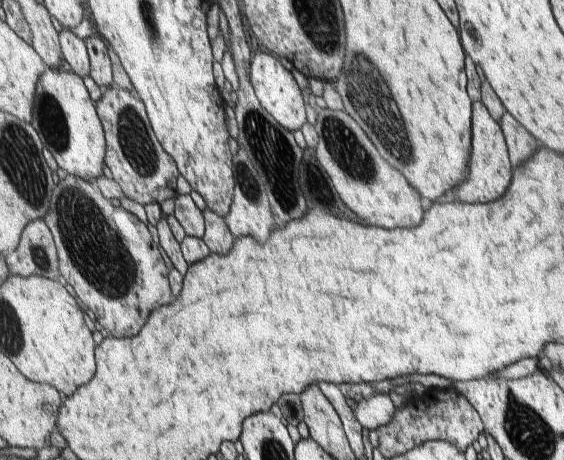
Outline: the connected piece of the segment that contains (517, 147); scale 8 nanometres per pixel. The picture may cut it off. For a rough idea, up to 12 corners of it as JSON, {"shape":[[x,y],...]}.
{"shape":[[509,110],[503,127],[515,168],[531,160],[541,142]]}

